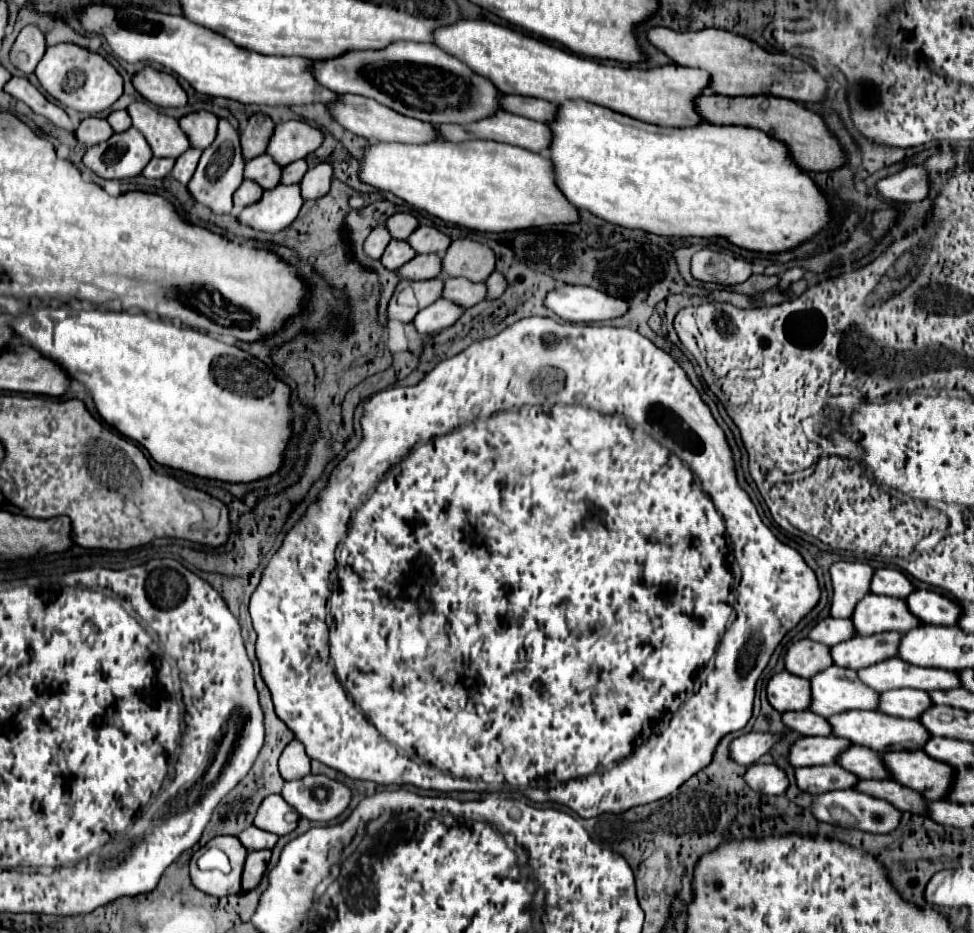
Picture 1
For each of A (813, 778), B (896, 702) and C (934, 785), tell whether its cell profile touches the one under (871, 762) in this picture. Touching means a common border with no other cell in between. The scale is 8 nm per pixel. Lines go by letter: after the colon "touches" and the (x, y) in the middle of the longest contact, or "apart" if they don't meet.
A: touches (848, 770)
B: apart
C: touches (886, 766)

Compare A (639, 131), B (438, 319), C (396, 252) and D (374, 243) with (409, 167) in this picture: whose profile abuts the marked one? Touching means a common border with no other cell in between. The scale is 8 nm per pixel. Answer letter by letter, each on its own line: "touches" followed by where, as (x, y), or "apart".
A: touches (558, 185)
B: apart
C: apart
D: apart

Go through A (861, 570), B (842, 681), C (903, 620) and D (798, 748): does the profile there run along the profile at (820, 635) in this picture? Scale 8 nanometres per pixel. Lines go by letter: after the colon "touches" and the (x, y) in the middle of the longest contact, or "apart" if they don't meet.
A: touches (840, 618)
B: apart
C: touches (854, 626)
D: apart

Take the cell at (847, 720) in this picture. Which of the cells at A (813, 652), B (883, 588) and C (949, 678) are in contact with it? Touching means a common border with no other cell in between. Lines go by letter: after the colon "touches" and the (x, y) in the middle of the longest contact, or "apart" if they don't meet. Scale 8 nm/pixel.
A: apart
B: apart
C: apart

